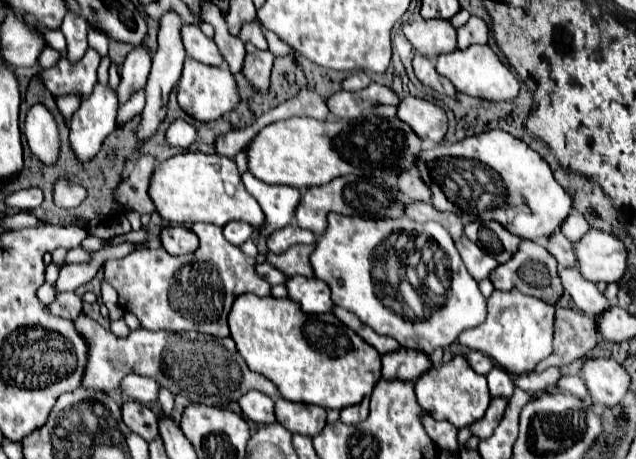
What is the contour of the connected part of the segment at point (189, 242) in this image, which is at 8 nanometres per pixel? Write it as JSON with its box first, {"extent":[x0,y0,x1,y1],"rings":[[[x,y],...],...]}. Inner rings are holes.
{"extent":[160,227,198,255],"rings":[[[164,227],[160,231],[160,241],[170,255],[188,255],[198,249],[198,237],[184,227]]]}

